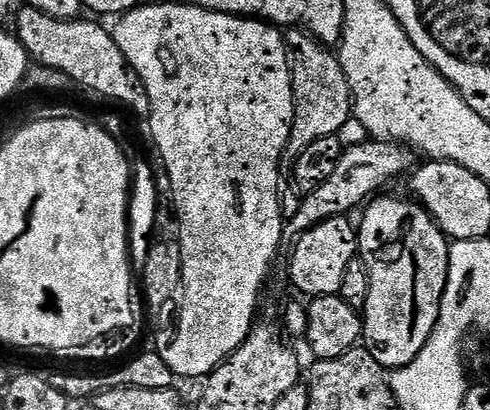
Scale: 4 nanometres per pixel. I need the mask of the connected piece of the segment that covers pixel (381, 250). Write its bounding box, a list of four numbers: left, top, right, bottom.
[358,197,453,372]

